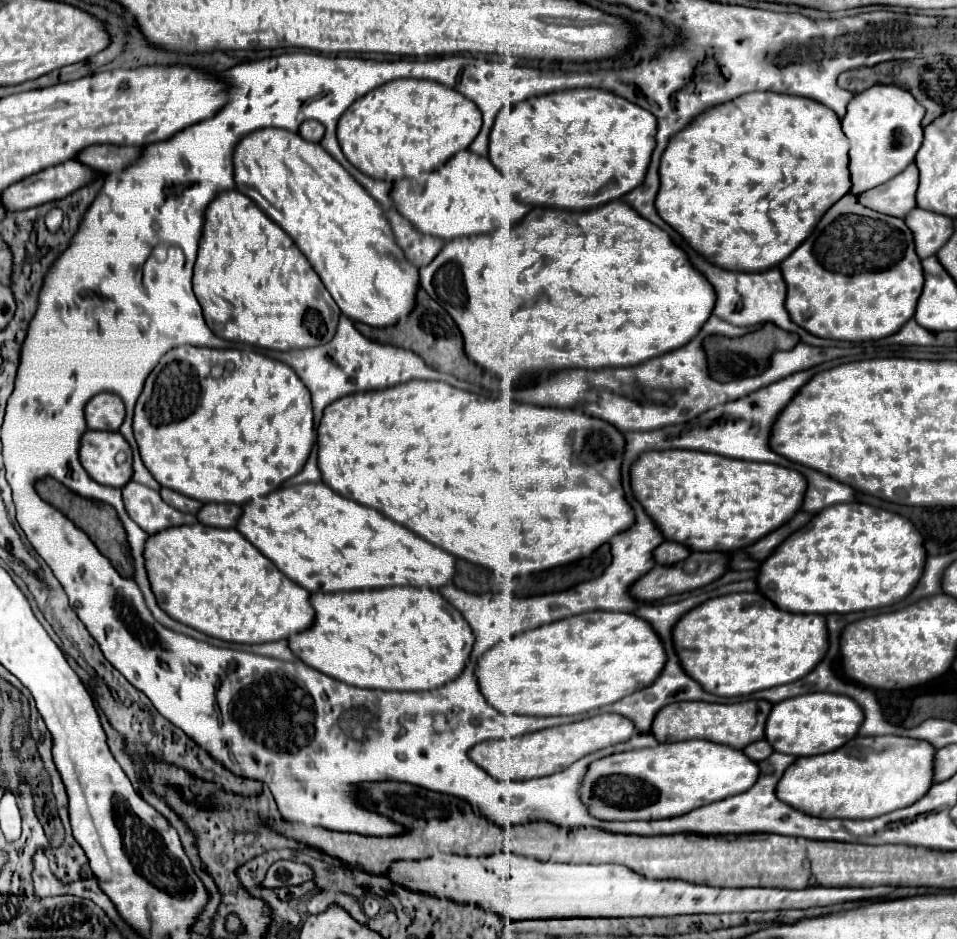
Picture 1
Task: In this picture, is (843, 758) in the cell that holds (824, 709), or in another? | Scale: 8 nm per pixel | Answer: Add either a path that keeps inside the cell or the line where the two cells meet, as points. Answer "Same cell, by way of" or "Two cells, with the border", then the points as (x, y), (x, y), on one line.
Two cells, with the border (796, 757), (816, 756), (833, 752), (833, 750), (838, 750), (858, 735)

